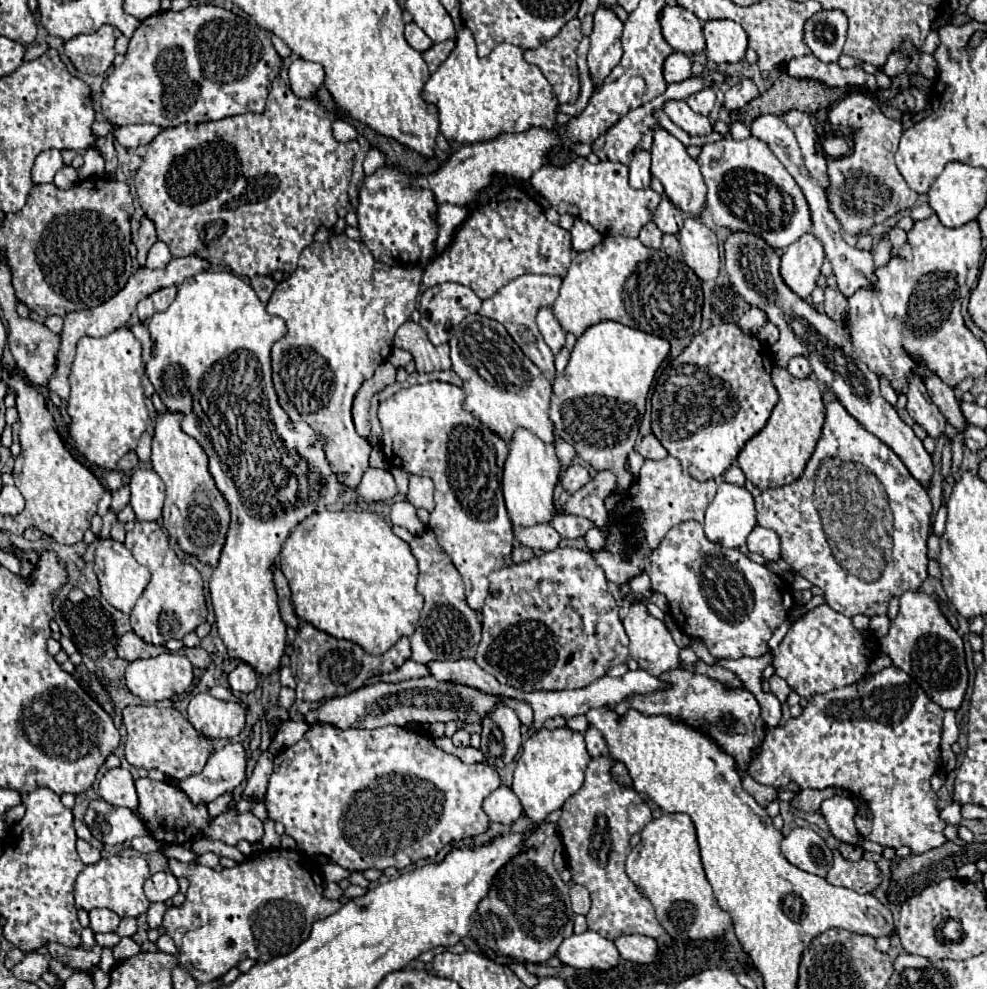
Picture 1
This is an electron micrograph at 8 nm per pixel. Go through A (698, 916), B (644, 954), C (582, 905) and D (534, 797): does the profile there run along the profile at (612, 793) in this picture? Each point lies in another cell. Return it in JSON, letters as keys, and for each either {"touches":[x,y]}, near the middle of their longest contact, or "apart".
{"A":{"touches":[642,893]},"B":{"touches":[637,933]},"C":{"touches":[587,891]},"D":{"touches":[581,784]}}

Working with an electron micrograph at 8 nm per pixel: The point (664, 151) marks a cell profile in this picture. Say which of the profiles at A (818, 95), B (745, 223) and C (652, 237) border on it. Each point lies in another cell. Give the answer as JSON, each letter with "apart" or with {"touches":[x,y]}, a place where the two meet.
{"A":"apart","B":{"touches":[704,182]},"C":"apart"}

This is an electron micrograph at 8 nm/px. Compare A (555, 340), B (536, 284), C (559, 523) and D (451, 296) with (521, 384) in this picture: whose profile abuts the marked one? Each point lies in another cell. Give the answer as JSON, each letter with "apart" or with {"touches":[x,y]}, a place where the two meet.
{"A":"apart","B":{"touches":[517,345]},"C":"apart","D":{"touches":[459,324]}}

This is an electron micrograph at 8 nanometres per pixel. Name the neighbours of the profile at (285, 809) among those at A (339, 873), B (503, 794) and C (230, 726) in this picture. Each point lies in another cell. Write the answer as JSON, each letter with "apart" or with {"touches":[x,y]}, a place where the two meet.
{"A":{"touches":[341,866]},"B":{"touches":[482,803]},"C":"apart"}

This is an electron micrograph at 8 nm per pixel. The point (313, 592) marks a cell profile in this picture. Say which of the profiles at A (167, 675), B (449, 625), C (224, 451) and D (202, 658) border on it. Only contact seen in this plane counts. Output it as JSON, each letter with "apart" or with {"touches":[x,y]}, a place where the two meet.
{"A":"apart","B":{"touches":[416,587]},"C":{"touches":[295,526]},"D":"apart"}

